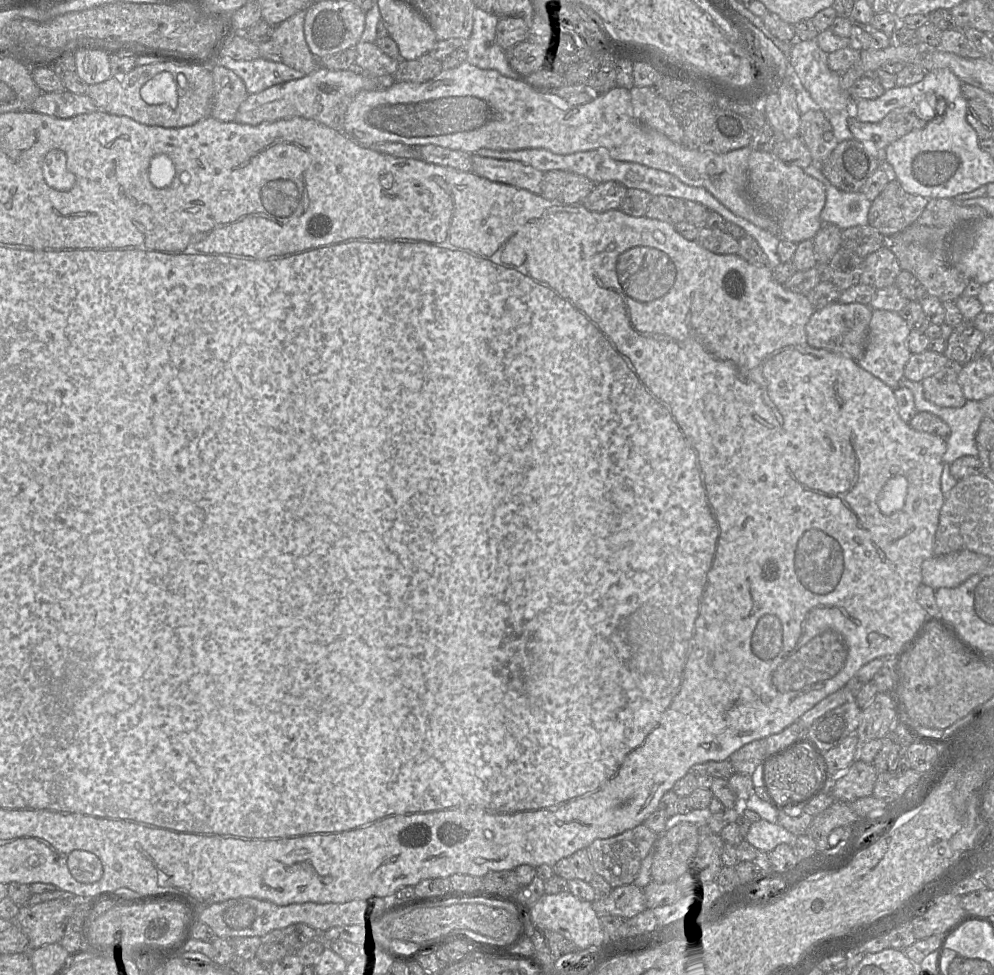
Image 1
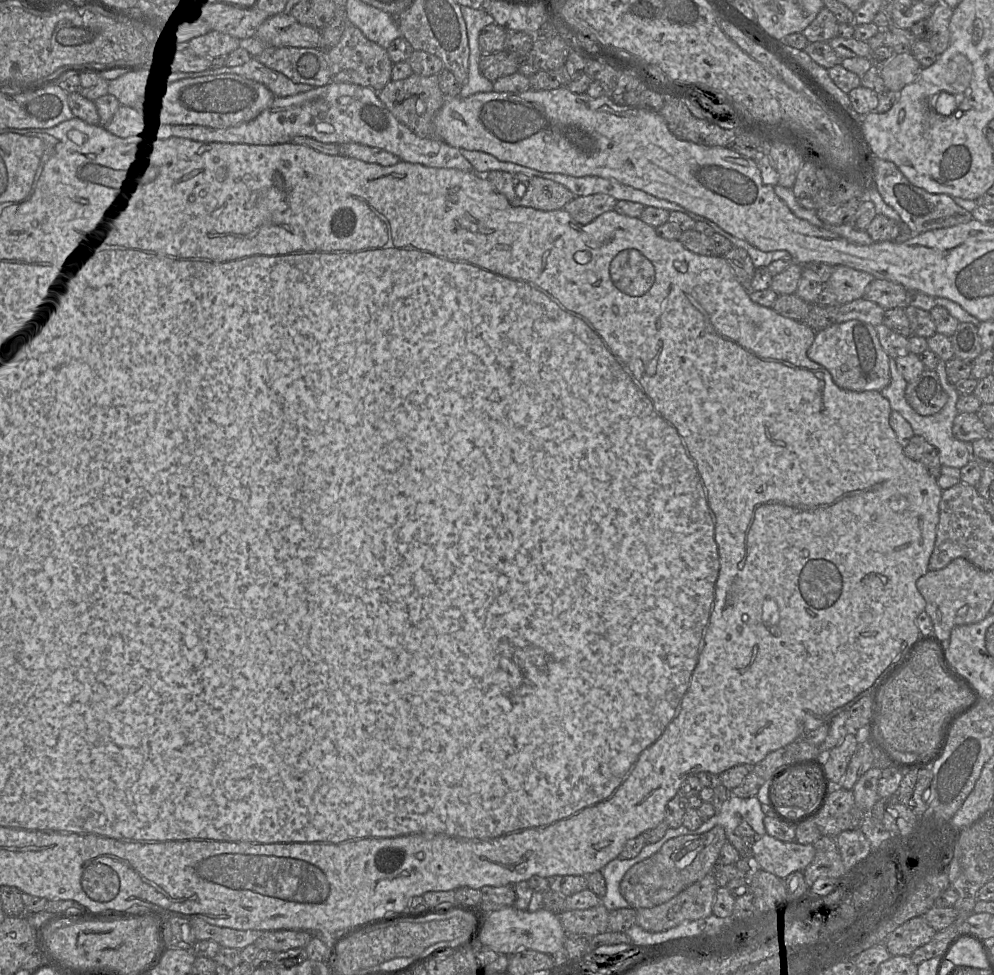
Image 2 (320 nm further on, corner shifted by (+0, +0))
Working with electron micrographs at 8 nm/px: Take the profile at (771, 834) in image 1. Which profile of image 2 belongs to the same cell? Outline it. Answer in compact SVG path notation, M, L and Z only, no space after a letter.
M770 835L757 836L752 846L754 865L785 879L791 873L803 871L815 856L814 843L786 842Z

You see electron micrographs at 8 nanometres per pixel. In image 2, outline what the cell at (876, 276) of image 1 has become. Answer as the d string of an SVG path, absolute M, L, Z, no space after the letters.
M847 266L834 267L834 271L824 286L829 286L837 297L839 305L862 298L866 289L874 280L869 273Z

